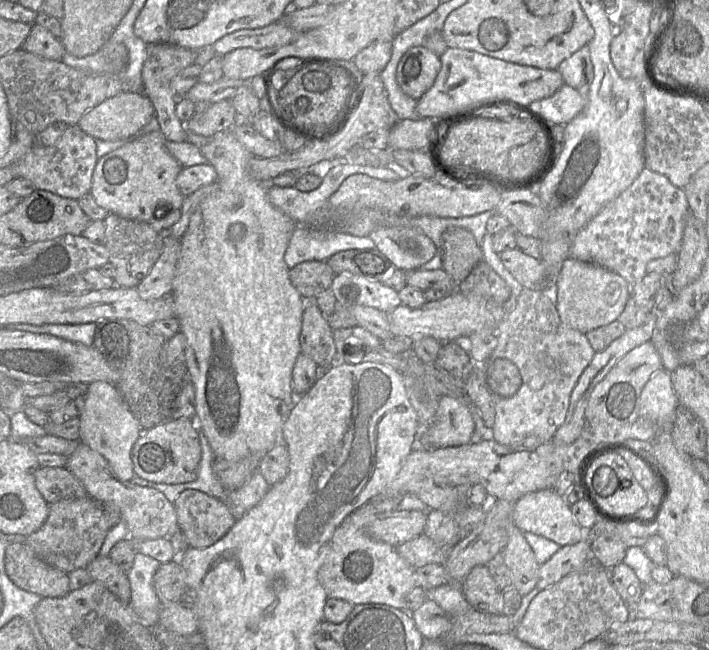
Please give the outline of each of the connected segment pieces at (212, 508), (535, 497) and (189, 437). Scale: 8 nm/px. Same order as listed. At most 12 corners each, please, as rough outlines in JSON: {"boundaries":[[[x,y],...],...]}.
{"boundaries":[[[199,490],[173,504],[188,547],[213,545],[237,521],[224,502]],[[551,489],[513,504],[522,532],[560,547],[585,539],[569,506]],[[194,419],[142,430],[134,473],[155,483],[198,476]]]}

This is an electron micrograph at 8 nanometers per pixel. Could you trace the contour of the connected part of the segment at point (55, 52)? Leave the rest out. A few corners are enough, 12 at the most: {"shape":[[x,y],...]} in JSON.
{"shape":[[38,24],[20,49],[56,61],[66,53],[61,40]]}

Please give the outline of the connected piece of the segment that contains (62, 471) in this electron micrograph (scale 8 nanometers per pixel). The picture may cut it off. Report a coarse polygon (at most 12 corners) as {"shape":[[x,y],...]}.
{"shape":[[40,467],[35,485],[48,504],[88,497],[66,467]]}

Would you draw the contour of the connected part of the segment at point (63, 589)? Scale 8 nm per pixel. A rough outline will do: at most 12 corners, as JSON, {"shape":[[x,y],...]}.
{"shape":[[26,543],[7,546],[5,571],[42,598],[71,591],[68,573]]}

